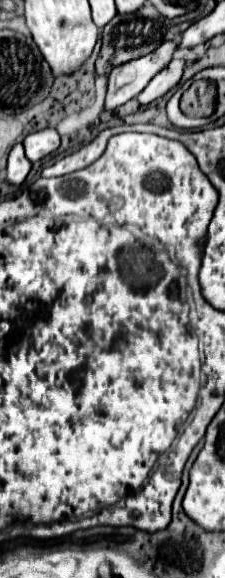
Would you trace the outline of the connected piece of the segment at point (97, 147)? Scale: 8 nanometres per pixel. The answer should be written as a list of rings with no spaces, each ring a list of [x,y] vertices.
[[[121,124],[121,126],[107,128],[107,130],[99,132],[87,146],[75,150],[73,154],[67,154],[65,158],[57,160],[53,166],[45,168],[45,170],[41,172],[41,176],[45,176],[45,178],[63,176],[63,174],[71,174],[71,172],[75,172],[75,170],[87,168],[89,164],[93,164],[93,162],[105,152],[107,140],[109,140],[113,134],[121,134],[121,132],[153,132],[153,134],[157,134],[157,126],[155,126],[155,124],[133,124],[133,126]]]

